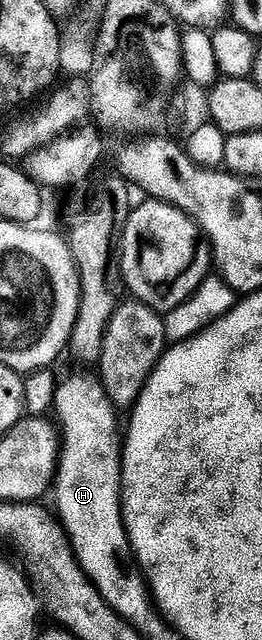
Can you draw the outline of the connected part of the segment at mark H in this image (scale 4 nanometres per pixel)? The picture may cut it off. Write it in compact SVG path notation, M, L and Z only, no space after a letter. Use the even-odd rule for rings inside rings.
M71 374L64 382L62 379L55 387L53 405L61 431L61 449L53 483L54 509L81 568L89 576L99 574L99 570L128 570L137 565L131 541L127 539L127 527L123 524L120 415L102 381L91 374Z

